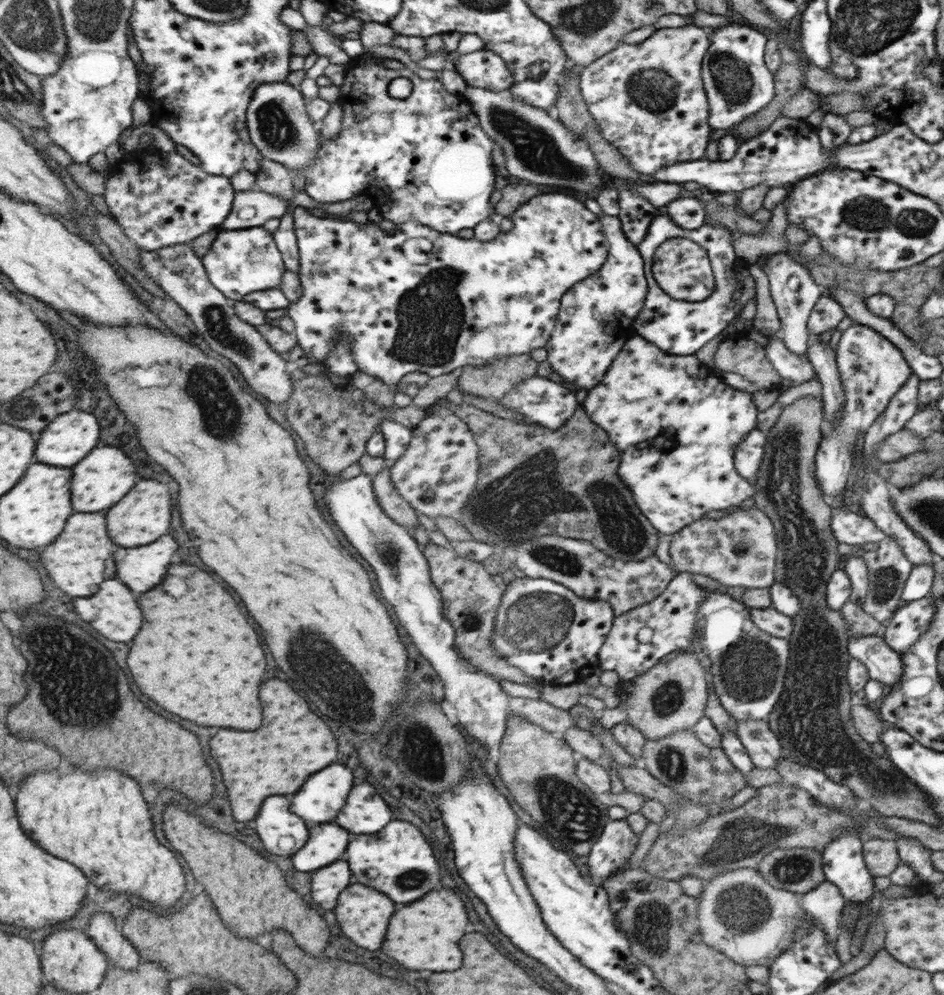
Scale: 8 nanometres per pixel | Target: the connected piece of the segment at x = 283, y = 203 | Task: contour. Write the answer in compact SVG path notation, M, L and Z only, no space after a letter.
M259 191L236 192L235 207L223 229L244 230L262 227L274 218L282 220L292 206L292 202L280 195L263 195Z

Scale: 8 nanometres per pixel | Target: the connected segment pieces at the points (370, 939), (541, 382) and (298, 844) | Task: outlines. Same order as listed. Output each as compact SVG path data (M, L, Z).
M352 884L352 888L348 888L348 892L344 892L344 896L340 900L340 908L336 910L336 914L342 922L341 926L344 926L342 930L346 930L348 938L368 950L382 948L382 942L386 940L388 922L394 912L396 912L396 904L386 894L382 894L374 888L362 886L362 884Z
M538 375L527 378L522 384L518 384L504 400L498 402L502 406L522 414L523 418L526 418L527 424L535 423L553 429L562 426L575 413L576 408L581 406L581 399L577 397L576 392Z
M272 796L256 820L268 850L280 856L298 854L310 840L308 822L292 812L292 804L290 796Z

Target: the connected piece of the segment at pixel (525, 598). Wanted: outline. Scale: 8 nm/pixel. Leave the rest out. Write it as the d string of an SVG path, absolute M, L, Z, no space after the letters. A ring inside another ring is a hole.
M520 578L507 585L498 611L492 647L534 679L548 685L567 685L600 670L598 654L615 623L615 610L608 602L577 596L559 581Z

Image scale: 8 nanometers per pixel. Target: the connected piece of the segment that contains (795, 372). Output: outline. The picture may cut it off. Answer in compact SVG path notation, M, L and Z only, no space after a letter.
M774 334L765 340L768 343L768 356L779 369L780 376L792 379L795 384L812 380L814 377L819 378L816 376L816 372L814 372L814 368L812 368L807 356L796 356L784 344L778 334Z

